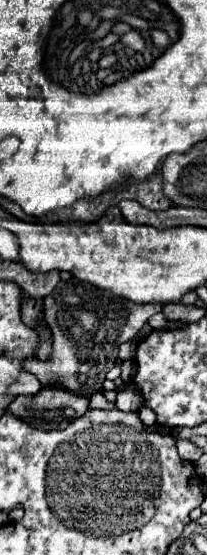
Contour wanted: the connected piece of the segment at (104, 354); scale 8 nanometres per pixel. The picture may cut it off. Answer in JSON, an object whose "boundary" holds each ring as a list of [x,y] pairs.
{"boundary":[[[79,279],[59,281],[57,289],[45,297],[45,317],[53,331],[51,357],[47,361],[31,359],[25,369],[37,375],[45,387],[61,385],[81,397],[91,397],[103,391],[105,375],[117,363],[119,345],[131,341],[157,311],[161,311],[161,305],[133,305]]]}

